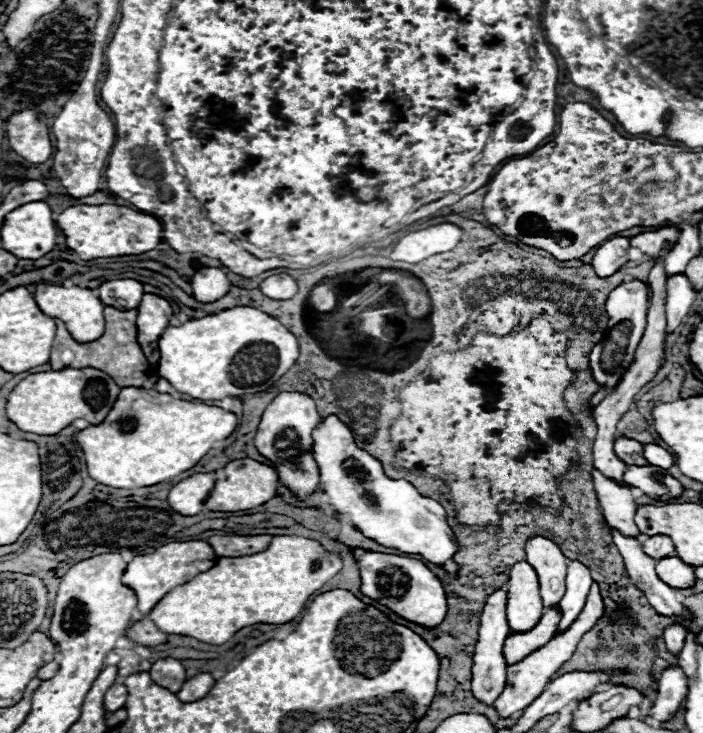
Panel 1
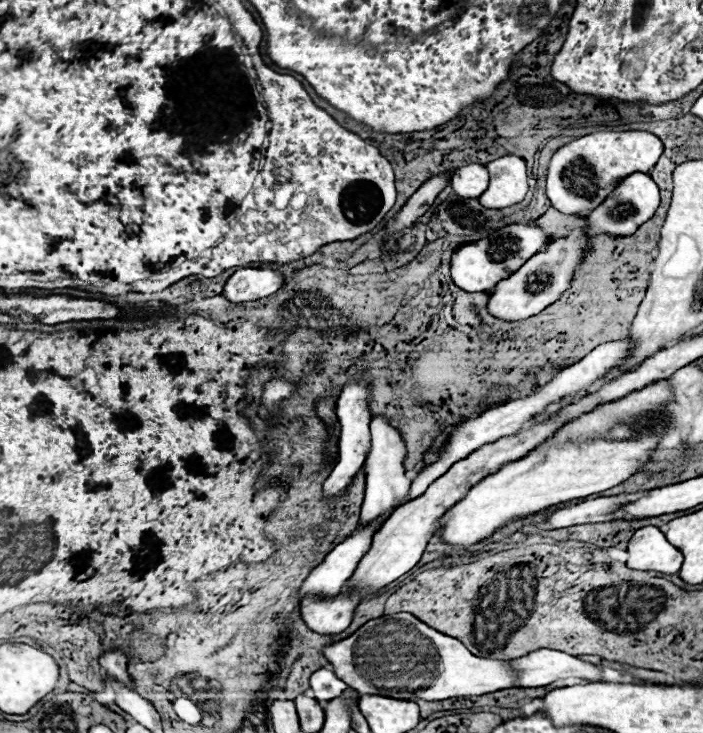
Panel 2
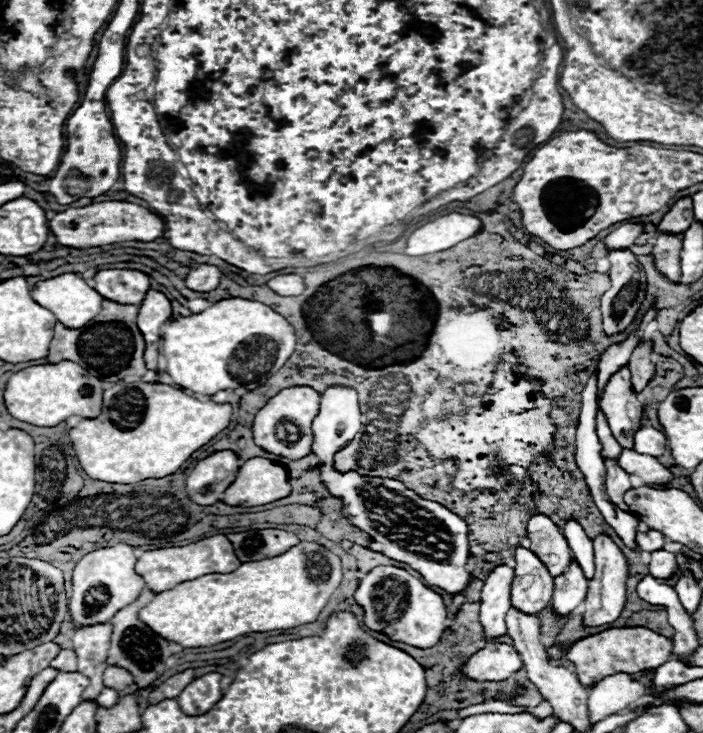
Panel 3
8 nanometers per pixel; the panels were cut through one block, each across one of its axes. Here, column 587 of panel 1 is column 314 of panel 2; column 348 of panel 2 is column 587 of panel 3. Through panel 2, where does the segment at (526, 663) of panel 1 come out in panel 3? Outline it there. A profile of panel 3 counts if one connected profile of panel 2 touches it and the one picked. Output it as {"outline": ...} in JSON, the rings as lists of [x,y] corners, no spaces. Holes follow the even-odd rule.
{"outline":[[[598,534],[594,538],[594,562],[596,562],[596,574],[590,580],[586,600],[582,602],[584,610],[584,626],[602,626],[614,622],[624,604],[626,604],[626,578],[628,578],[628,560],[622,554],[622,550],[612,542],[610,536]]]}

